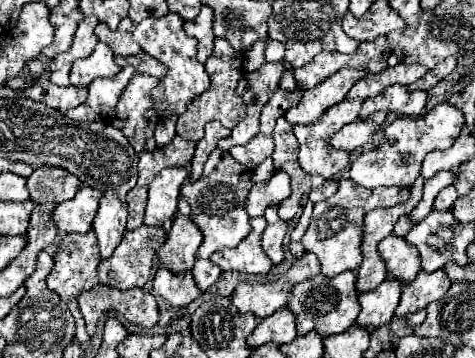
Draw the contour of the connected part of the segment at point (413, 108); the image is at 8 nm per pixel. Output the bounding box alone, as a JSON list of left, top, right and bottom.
[360,85,426,119]

